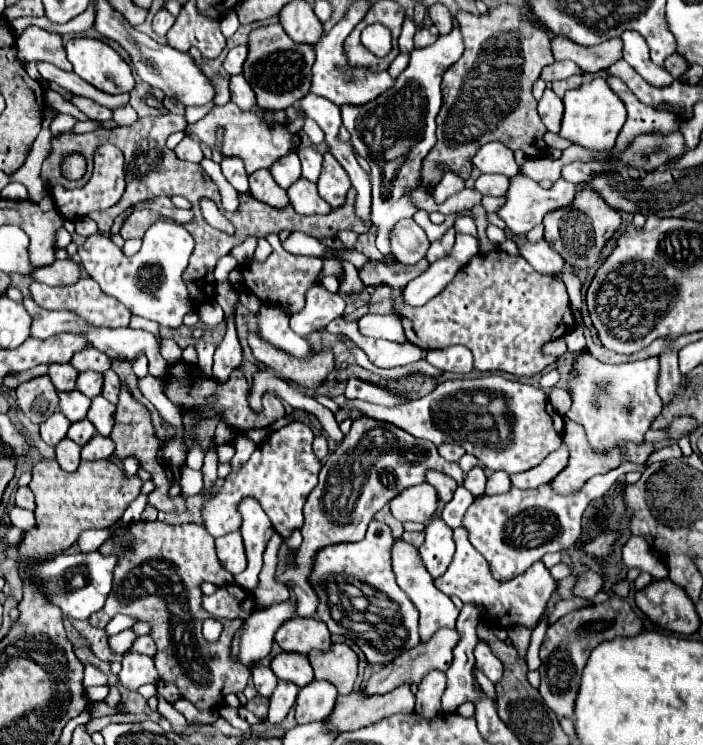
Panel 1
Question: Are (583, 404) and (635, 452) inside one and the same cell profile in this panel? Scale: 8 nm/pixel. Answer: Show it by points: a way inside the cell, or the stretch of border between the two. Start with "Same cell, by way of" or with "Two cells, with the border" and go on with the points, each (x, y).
Two cells, with the border (565, 419), (572, 419), (583, 427), (590, 446), (593, 446), (593, 449), (598, 452), (608, 451), (622, 442), (642, 443), (644, 441)

